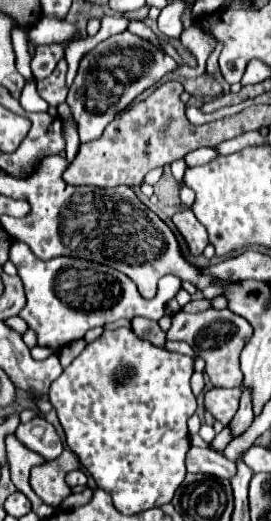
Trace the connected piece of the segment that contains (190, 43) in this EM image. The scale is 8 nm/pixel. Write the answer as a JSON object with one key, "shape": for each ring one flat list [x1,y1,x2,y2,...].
{"shape":[[193,17,191,25,181,33,181,43,197,57,197,67,179,66,174,73,182,77,197,77,206,72,207,57,213,53,213,49,217,47,217,41,213,41,209,37,209,33,205,33,205,29,201,29,199,25,201,17]]}

